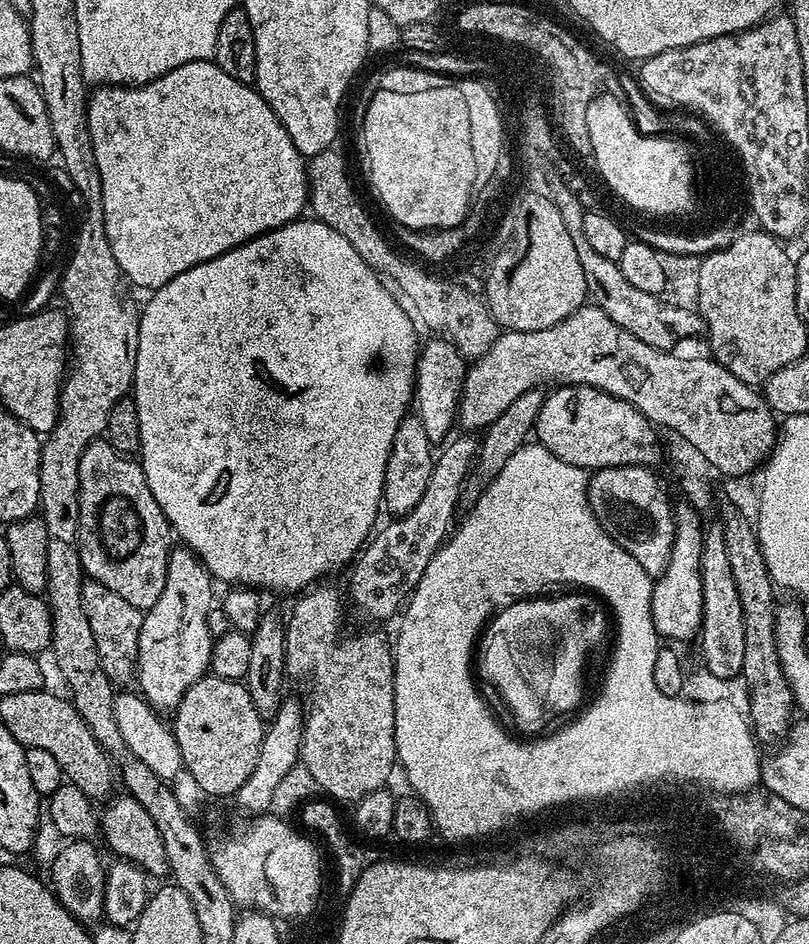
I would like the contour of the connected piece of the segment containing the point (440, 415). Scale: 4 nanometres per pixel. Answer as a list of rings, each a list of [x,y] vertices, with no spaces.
[[[447,338],[432,340],[421,347],[416,362],[416,382],[414,385],[414,408],[426,430],[426,438],[433,442],[447,441],[452,424],[457,423],[460,406],[460,392],[464,389],[466,361],[452,341]]]

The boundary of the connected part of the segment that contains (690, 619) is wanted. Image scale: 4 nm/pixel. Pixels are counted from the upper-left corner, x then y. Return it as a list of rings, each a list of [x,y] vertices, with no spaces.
[[[687,502],[675,509],[676,533],[672,553],[662,575],[655,577],[652,586],[652,617],[661,637],[668,642],[688,640],[699,633],[702,625],[700,612],[700,559],[704,550],[705,525],[700,525],[701,513]]]

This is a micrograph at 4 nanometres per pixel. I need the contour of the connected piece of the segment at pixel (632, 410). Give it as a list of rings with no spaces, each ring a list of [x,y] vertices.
[[[565,384],[557,387],[555,390],[549,391],[545,398],[544,405],[541,407],[541,412],[537,415],[536,423],[534,425],[534,436],[543,448],[550,450],[558,458],[562,458],[562,462],[572,464],[575,468],[583,468],[585,470],[599,470],[602,468],[617,468],[618,466],[630,466],[631,464],[639,464],[641,466],[656,466],[659,462],[660,456],[662,460],[662,448],[658,443],[656,445],[656,432],[651,420],[647,420],[640,411],[636,409],[632,404],[626,403],[624,400],[620,400],[617,396],[612,396],[608,392],[603,392],[597,388],[591,388],[585,384]]]

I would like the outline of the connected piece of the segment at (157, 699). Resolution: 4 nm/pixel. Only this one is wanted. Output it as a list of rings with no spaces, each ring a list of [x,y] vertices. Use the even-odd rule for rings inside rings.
[[[176,546],[168,553],[168,581],[154,606],[144,612],[144,621],[140,627],[140,637],[136,647],[134,661],[134,680],[140,683],[139,691],[144,700],[156,710],[175,710],[180,700],[192,686],[209,671],[212,663],[212,645],[214,637],[206,626],[209,608],[213,607],[212,600],[213,577],[208,575],[204,567],[191,550],[183,546]]]

